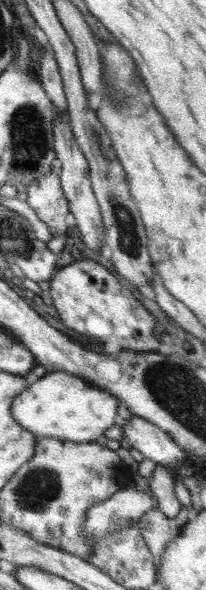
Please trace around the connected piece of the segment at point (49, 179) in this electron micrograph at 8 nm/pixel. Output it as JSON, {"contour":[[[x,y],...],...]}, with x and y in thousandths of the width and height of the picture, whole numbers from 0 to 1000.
{"contour":[[[223,295],[131,317],[121,341],[180,368],[252,390],[262,400],[320,398],[330,385],[316,371],[335,363],[335,351],[296,319],[291,298]]]}

